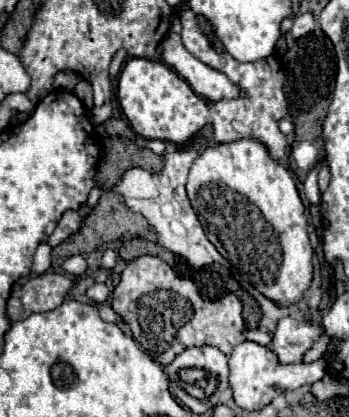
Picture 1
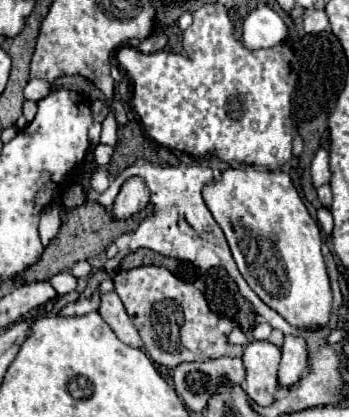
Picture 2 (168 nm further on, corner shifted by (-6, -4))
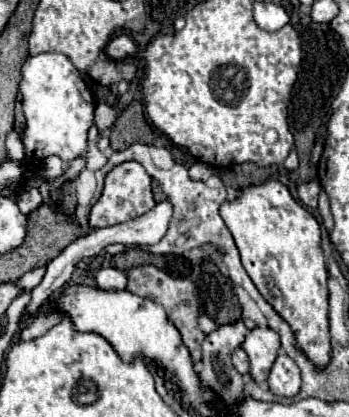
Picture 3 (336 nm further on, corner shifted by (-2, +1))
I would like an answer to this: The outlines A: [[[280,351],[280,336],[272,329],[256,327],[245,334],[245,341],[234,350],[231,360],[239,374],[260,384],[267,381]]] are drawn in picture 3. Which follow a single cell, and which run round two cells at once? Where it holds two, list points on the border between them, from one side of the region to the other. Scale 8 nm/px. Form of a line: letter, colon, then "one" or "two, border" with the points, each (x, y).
A: two, border (242, 346), (241, 348), (248, 359), (248, 375)

